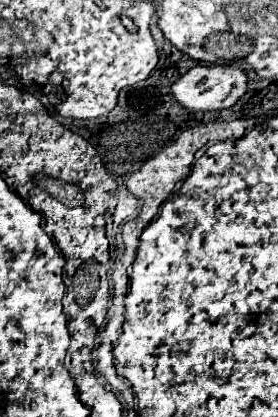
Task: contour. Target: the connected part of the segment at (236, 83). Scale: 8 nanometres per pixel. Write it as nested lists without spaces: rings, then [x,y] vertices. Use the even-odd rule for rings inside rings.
[[[213,65],[213,67],[193,67],[175,85],[175,99],[195,111],[217,111],[233,107],[247,93],[247,75],[239,65]]]

